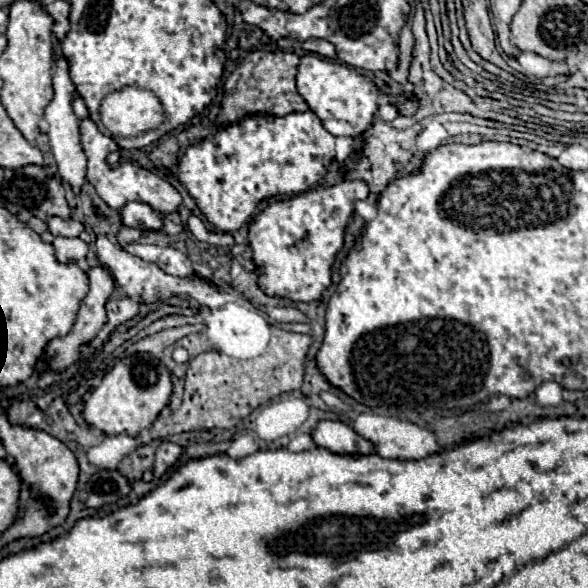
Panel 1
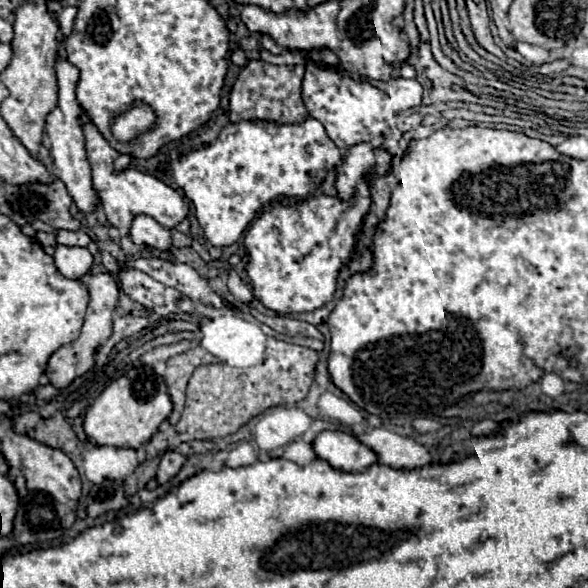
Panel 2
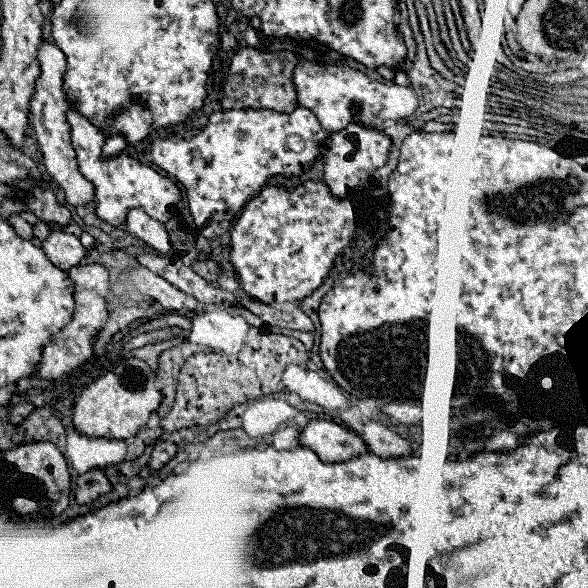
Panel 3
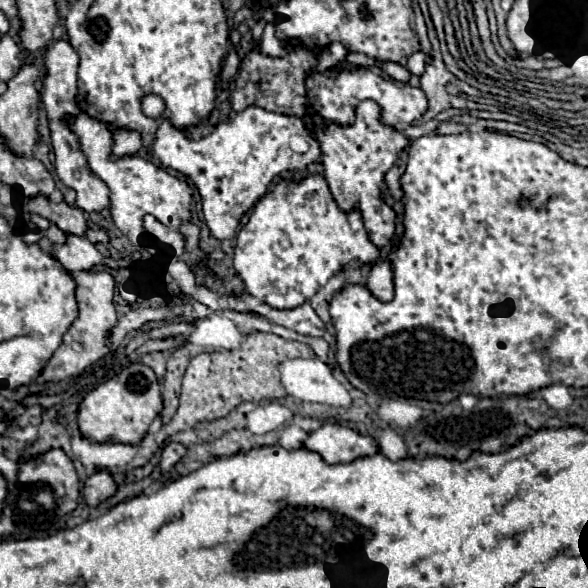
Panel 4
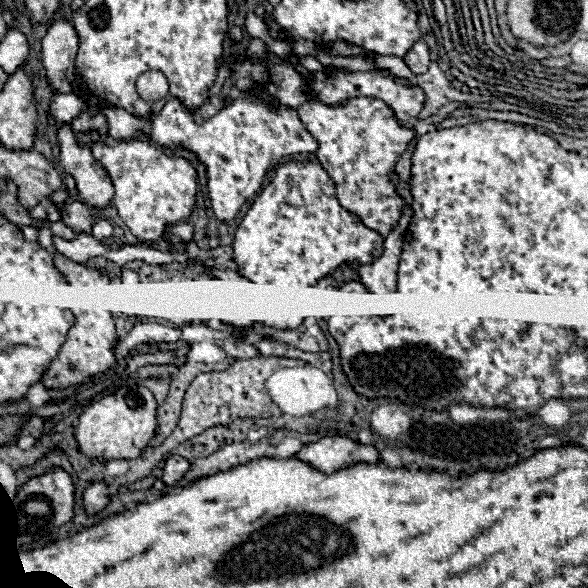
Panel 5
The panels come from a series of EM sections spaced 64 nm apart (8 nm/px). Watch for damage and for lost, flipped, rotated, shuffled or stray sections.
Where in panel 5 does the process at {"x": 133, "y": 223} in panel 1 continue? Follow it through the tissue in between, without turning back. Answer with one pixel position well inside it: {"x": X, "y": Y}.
{"x": 181, "y": 233}

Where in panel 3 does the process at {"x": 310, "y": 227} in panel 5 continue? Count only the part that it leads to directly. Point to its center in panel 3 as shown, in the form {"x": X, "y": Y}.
{"x": 283, "y": 248}

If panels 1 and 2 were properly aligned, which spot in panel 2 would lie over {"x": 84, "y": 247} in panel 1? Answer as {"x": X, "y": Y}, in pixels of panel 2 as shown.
{"x": 86, "y": 257}

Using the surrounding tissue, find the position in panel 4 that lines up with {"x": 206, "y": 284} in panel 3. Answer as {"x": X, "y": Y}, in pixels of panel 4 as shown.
{"x": 212, "y": 285}

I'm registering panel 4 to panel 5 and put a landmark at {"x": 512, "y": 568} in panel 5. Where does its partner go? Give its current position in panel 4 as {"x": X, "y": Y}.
{"x": 513, "y": 555}

